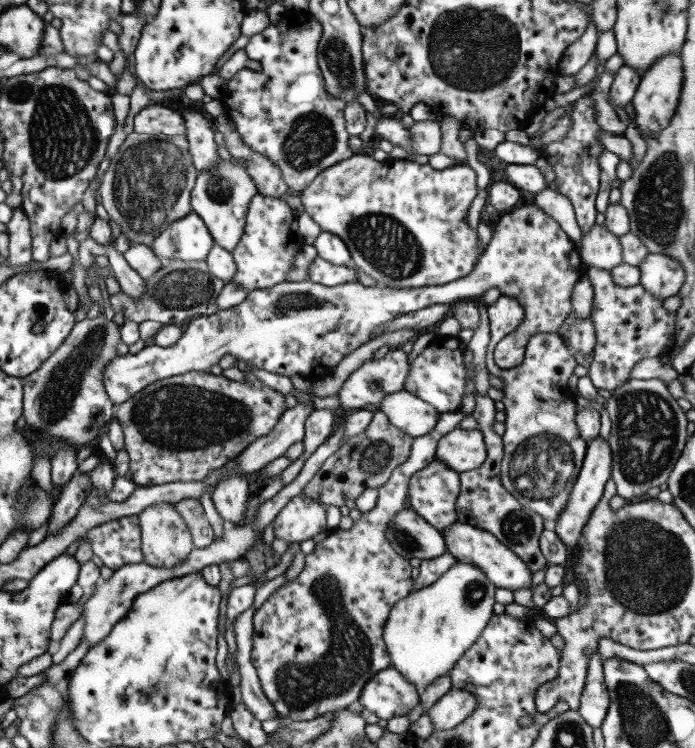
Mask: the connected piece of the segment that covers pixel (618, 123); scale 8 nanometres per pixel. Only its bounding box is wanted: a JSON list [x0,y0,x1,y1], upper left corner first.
[590,70,627,134]

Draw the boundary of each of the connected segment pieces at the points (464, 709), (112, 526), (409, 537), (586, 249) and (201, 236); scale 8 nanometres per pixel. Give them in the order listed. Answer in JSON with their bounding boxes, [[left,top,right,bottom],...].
[[427,688,477,732],[76,516,144,571],[385,506,447,560],[579,223,623,271],[152,211,215,262]]

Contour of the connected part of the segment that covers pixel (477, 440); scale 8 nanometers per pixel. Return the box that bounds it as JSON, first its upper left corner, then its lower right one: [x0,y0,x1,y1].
[435,427,486,474]

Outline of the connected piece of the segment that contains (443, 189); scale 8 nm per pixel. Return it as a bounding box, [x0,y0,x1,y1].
[299,151,478,288]

